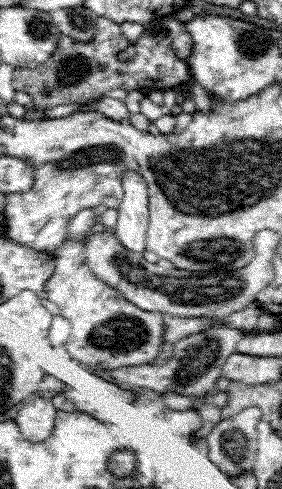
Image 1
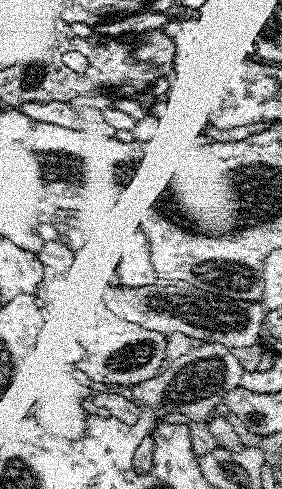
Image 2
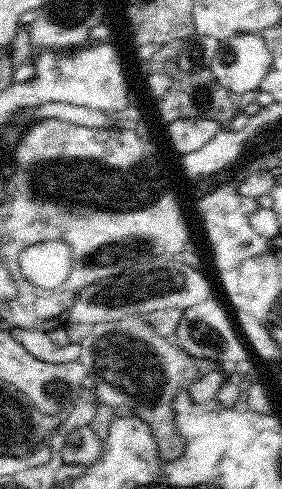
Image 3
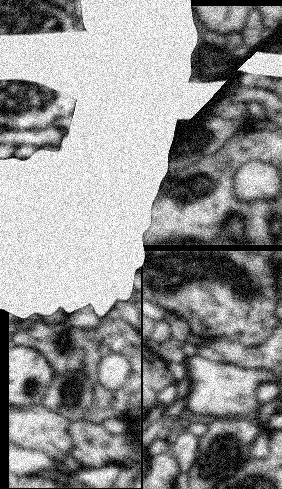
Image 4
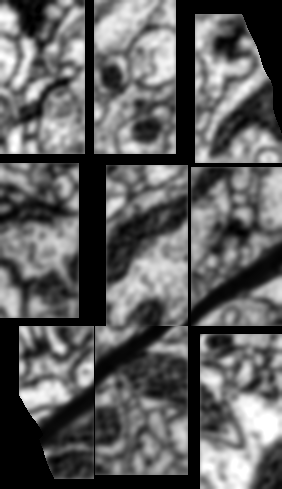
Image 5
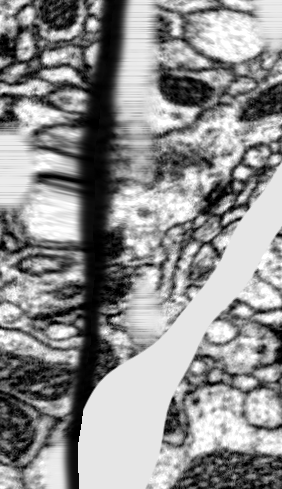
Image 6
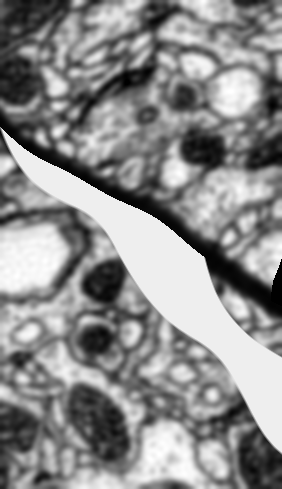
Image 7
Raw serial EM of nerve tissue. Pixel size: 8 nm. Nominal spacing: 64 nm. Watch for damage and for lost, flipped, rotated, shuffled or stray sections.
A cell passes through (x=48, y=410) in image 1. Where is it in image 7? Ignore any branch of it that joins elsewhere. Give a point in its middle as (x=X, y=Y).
(x=214, y=457)

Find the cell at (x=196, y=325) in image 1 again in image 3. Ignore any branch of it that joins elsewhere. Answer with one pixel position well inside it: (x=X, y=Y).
(x=168, y=320)

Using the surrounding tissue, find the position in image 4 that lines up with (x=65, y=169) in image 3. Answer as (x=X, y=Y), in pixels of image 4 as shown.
(x=249, y=299)

